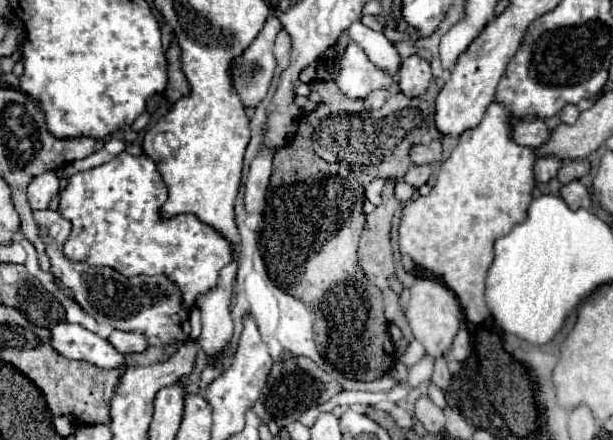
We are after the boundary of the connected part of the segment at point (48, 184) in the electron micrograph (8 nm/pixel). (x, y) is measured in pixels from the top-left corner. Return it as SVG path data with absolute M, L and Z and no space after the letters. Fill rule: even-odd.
M46 171L34 177L28 185L28 203L30 209L46 209L50 199L60 191L60 179L56 171Z

